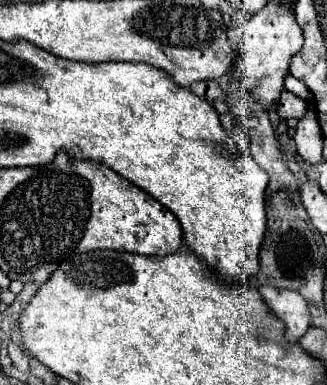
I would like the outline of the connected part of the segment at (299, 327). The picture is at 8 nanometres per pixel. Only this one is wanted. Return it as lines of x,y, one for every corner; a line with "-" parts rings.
258,286
258,292
270,312
284,322
284,338
290,344
296,344
298,338
310,328
310,312
308,304
296,290
276,290
274,286

